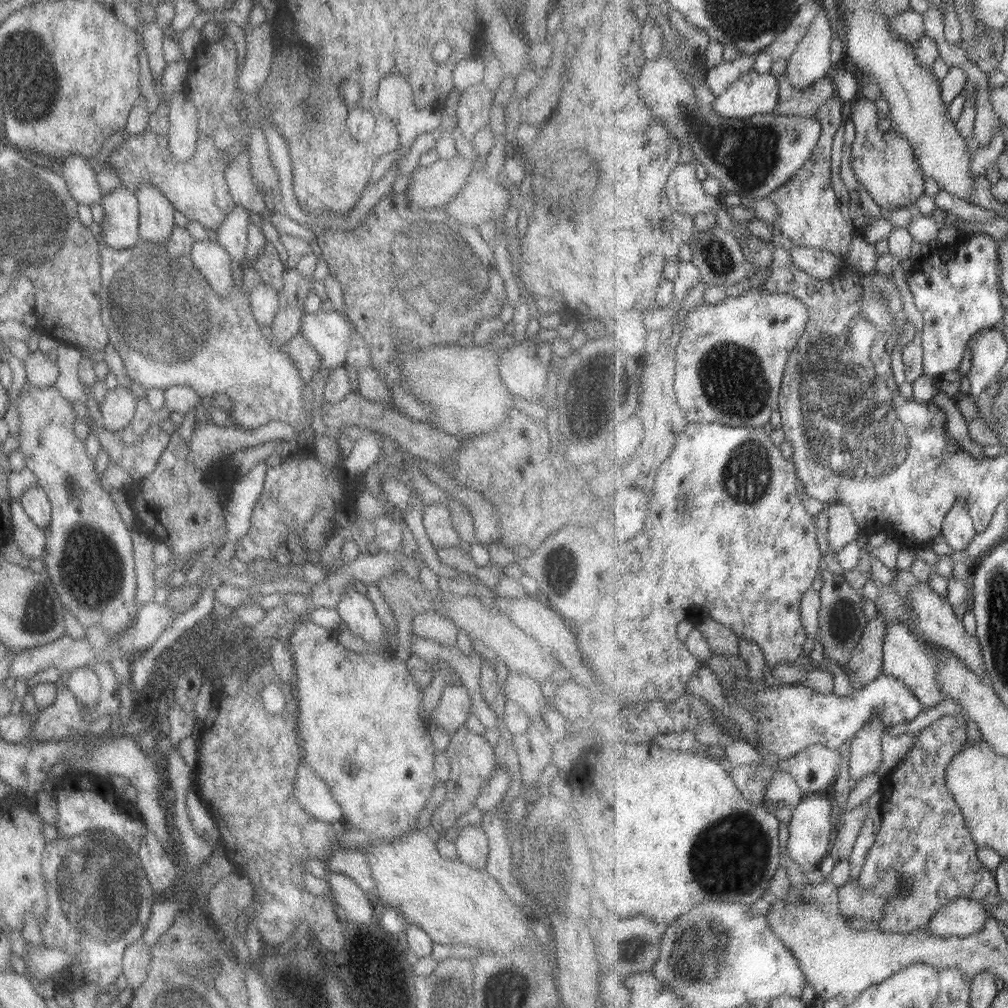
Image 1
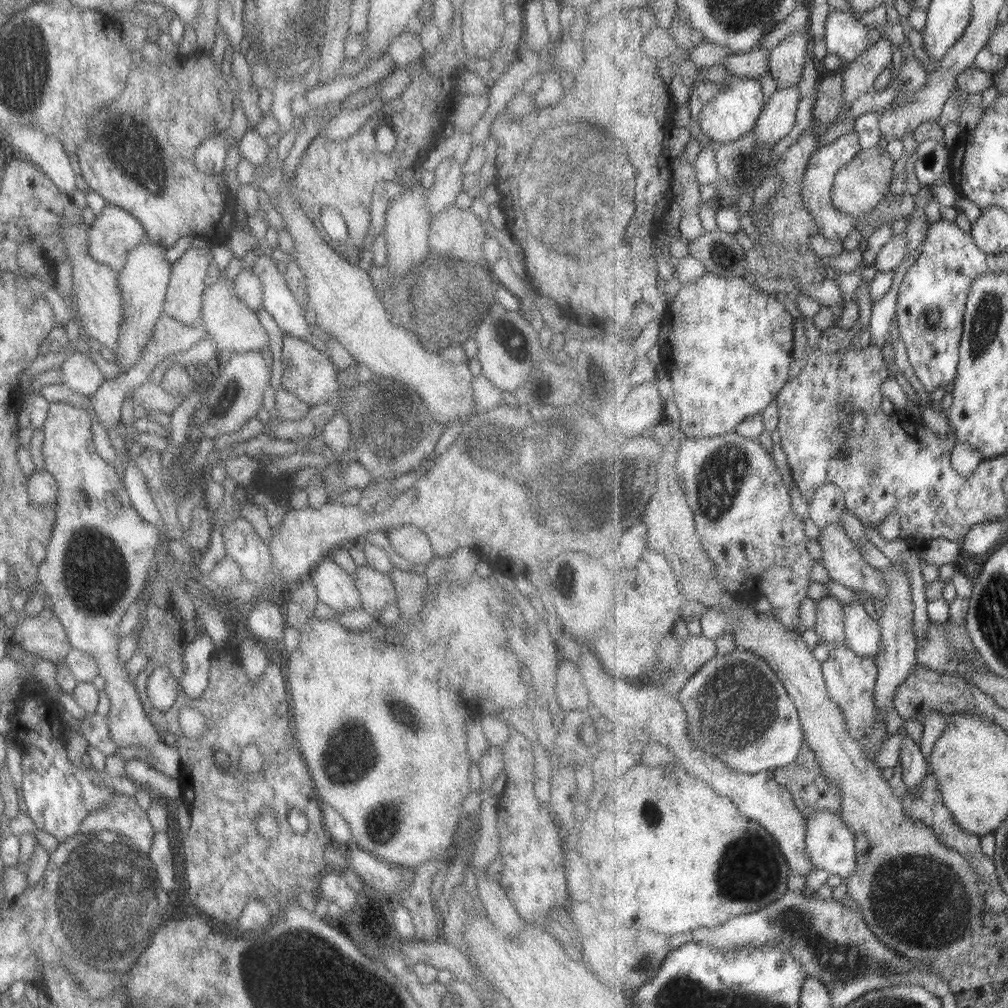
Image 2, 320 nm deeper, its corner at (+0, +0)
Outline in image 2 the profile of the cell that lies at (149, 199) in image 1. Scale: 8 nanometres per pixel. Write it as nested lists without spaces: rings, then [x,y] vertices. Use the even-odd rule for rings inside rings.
[[[143,239],[137,247],[127,253],[123,268],[116,274],[121,299],[121,330],[117,337],[113,362],[119,366],[118,373],[111,377],[123,376],[140,358],[140,348],[150,340],[157,319],[162,314],[164,294],[168,286],[170,264],[164,258],[164,248]]]

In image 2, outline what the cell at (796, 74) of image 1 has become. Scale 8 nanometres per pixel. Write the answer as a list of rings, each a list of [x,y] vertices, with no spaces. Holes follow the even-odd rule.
[[[797,84],[779,89],[770,96],[754,128],[758,142],[772,148],[795,128],[795,114],[799,100],[801,92],[797,89]]]

